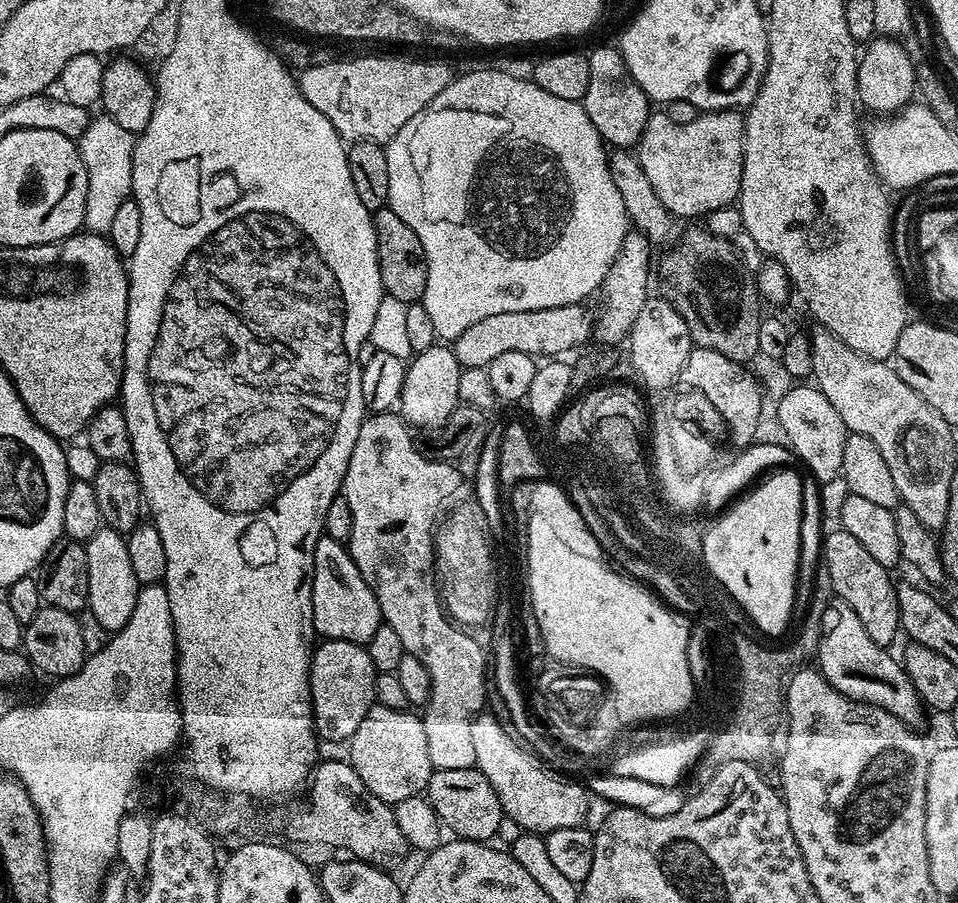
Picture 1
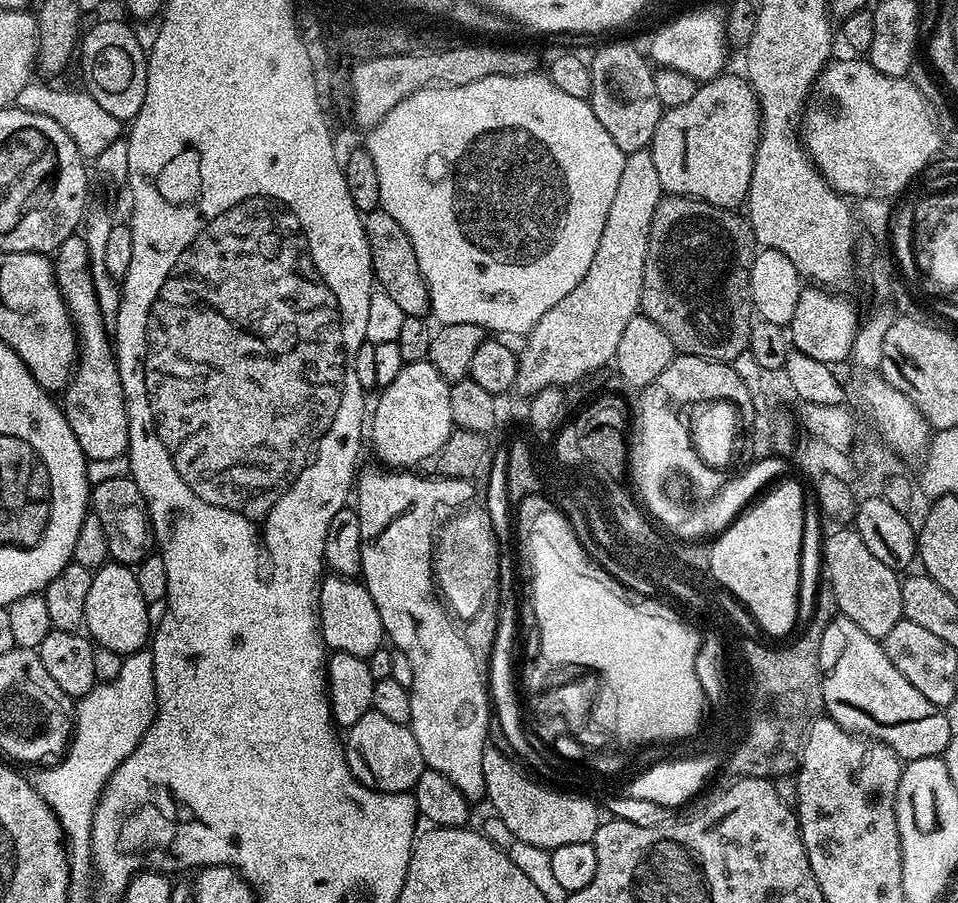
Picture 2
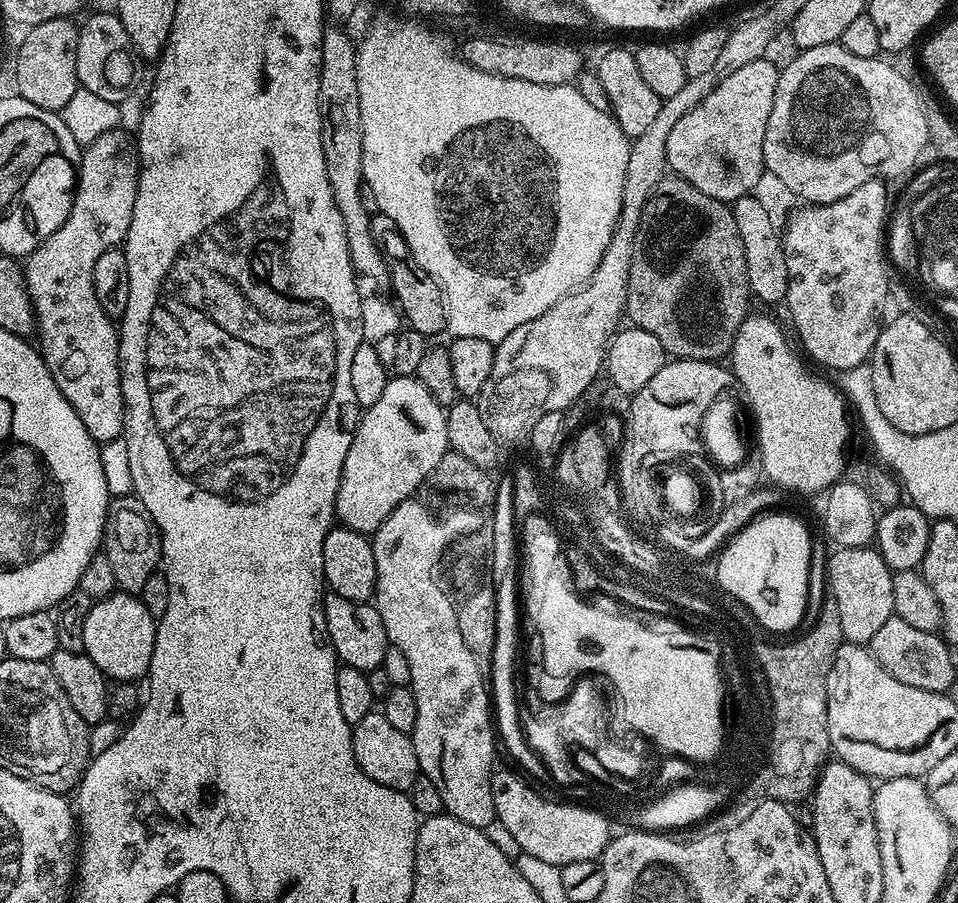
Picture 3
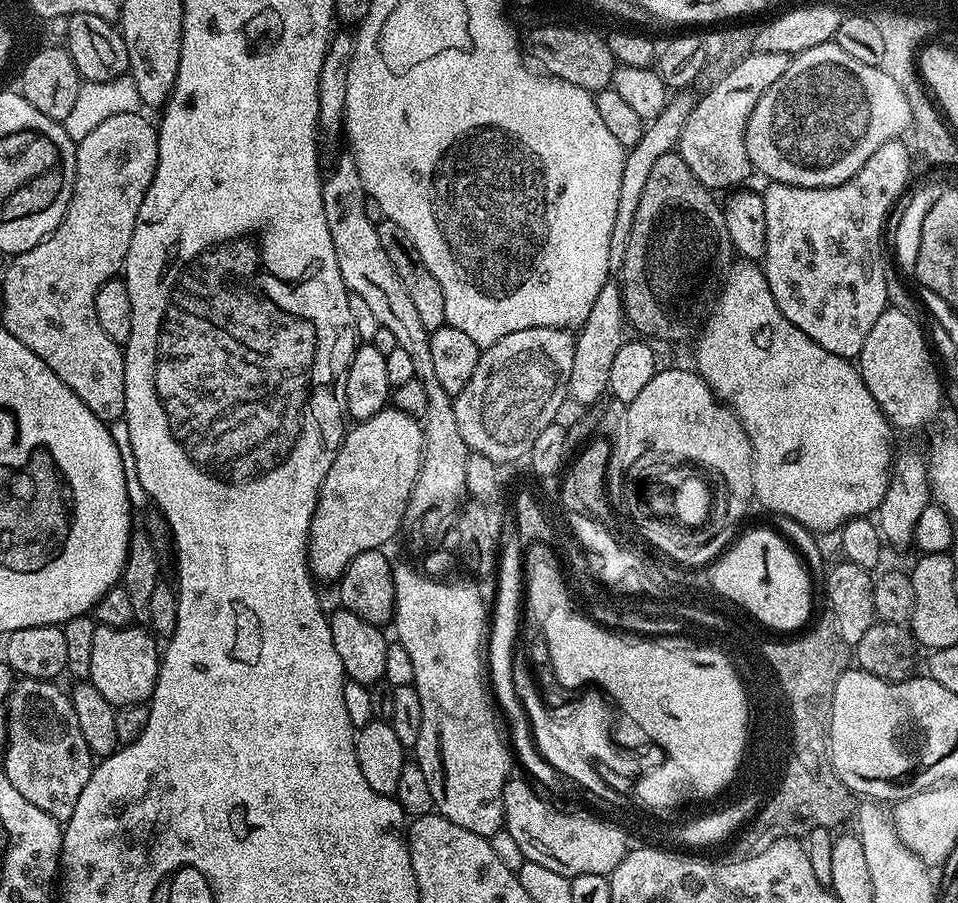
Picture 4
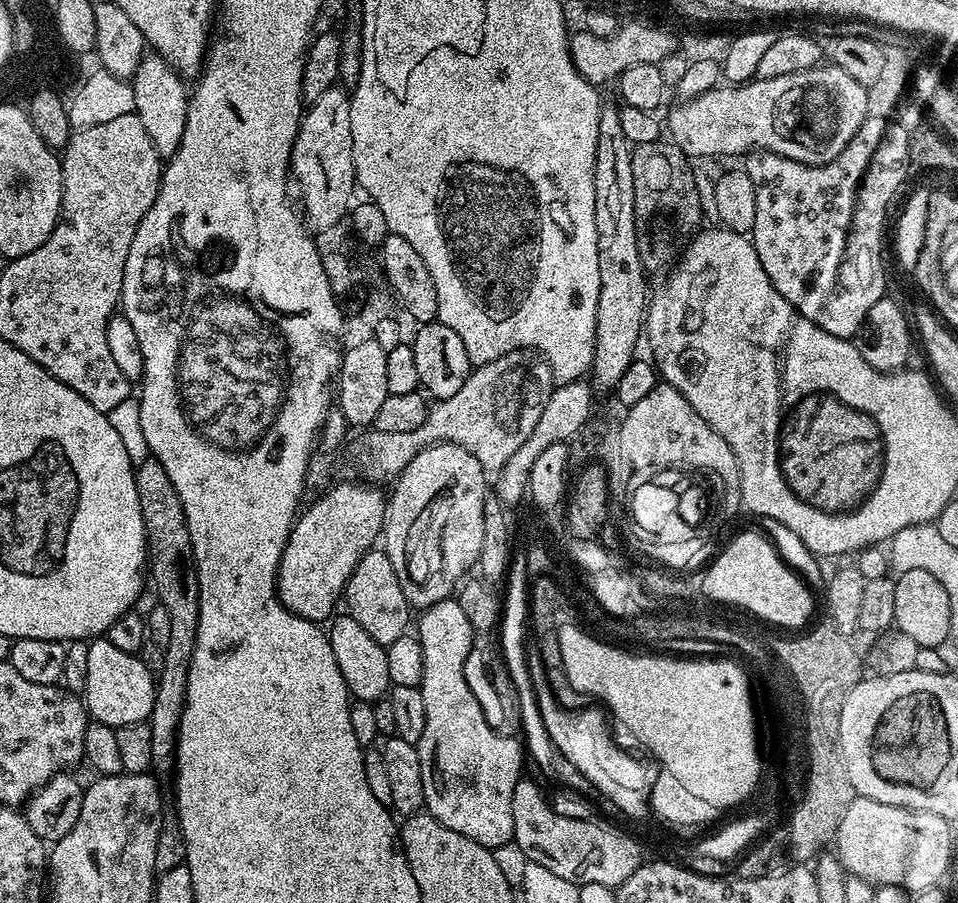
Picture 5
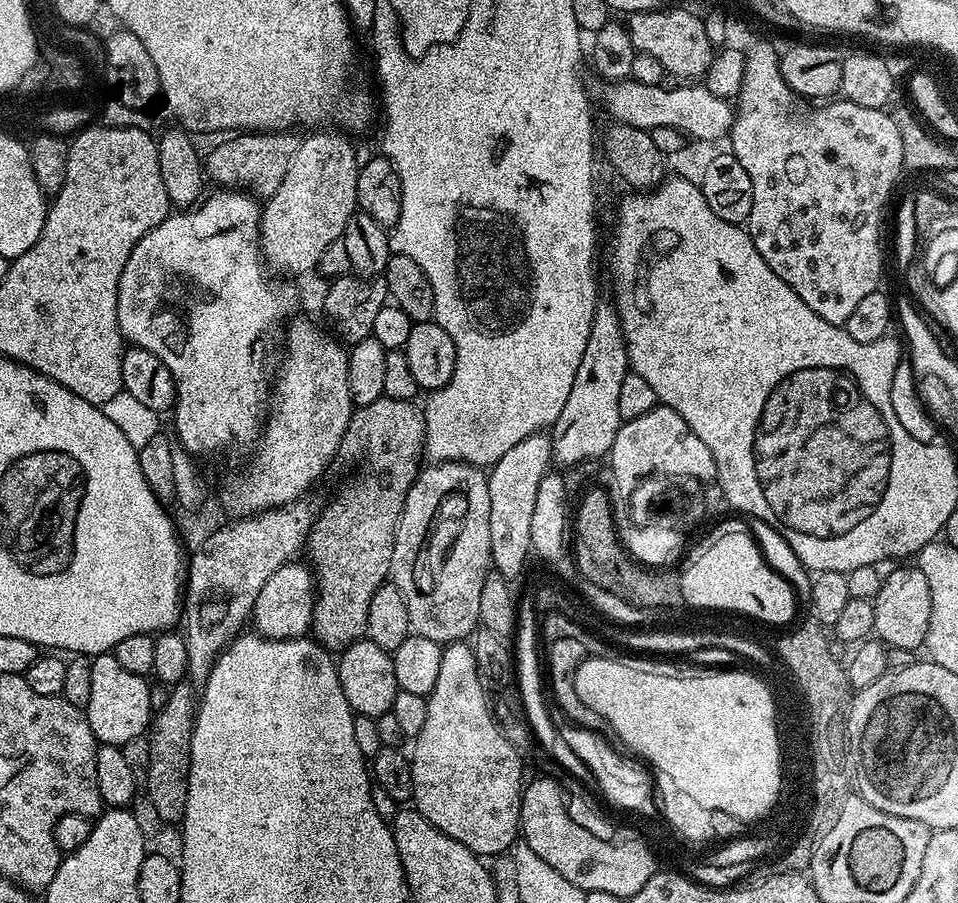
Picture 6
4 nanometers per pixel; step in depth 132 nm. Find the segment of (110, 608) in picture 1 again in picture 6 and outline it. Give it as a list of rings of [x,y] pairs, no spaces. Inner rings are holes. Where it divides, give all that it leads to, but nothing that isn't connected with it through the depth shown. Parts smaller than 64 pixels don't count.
[[[111,654],[92,657],[92,669],[90,670],[90,702],[87,706],[90,730],[94,730],[97,741],[100,744],[115,744],[121,746],[131,739],[145,735],[149,729],[149,723],[154,715],[152,708],[152,692],[148,689],[149,681],[138,674],[130,674],[130,670],[118,666],[118,658]]]

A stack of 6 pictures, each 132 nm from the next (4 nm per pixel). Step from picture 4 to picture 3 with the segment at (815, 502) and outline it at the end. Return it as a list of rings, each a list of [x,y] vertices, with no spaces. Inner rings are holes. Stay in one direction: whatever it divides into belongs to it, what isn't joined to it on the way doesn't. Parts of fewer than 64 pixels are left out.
[[[749,314],[738,326],[730,353],[730,370],[742,386],[744,396],[756,419],[756,433],[760,439],[760,468],[768,475],[767,483],[788,492],[820,492],[832,487],[844,472],[844,451],[848,448],[850,408],[846,397],[835,383],[815,376],[792,353],[784,332],[768,316]]]

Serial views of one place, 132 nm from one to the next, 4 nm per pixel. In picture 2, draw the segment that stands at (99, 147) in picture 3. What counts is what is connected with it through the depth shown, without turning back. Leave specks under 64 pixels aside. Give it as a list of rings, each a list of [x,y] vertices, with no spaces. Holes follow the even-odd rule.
[[[73,234],[62,242],[62,246],[54,253],[54,267],[56,270],[56,285],[60,297],[68,307],[68,314],[72,317],[72,326],[76,330],[78,341],[78,359],[72,370],[72,379],[62,393],[62,407],[66,422],[70,422],[70,430],[74,430],[74,438],[78,438],[78,446],[82,446],[85,460],[94,458],[118,458],[128,451],[130,426],[128,425],[128,411],[122,390],[122,378],[116,365],[116,354],[110,334],[104,329],[102,310],[98,310],[98,298],[92,281],[92,270],[88,259],[88,247],[83,235]]]

